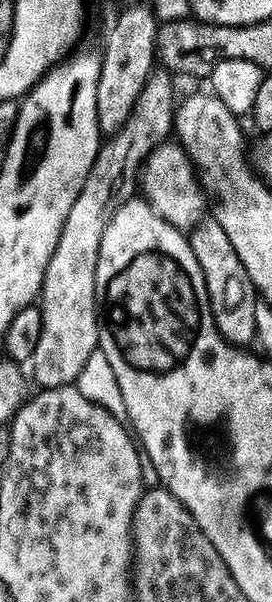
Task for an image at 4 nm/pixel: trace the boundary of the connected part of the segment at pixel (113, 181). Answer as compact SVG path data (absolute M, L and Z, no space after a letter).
M152 71L141 94L137 94L137 102L125 126L100 143L89 178L85 178L85 186L81 186L81 194L77 194L77 202L69 209L65 226L61 226L57 250L53 250L53 258L43 265L43 287L37 296L37 307L43 311L41 342L37 342L37 350L29 362L30 367L35 367L33 380L39 383L40 389L74 385L85 362L98 349L99 304L95 301L95 271L101 234L105 234L105 226L109 226L109 218L113 218L117 209L136 195L147 155L172 135L177 95L171 80L175 81L169 71Z

